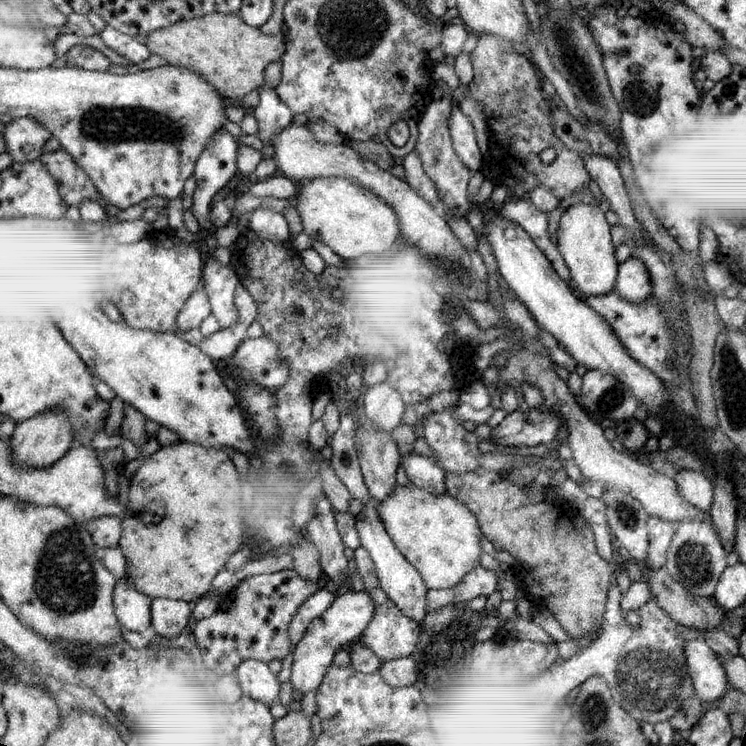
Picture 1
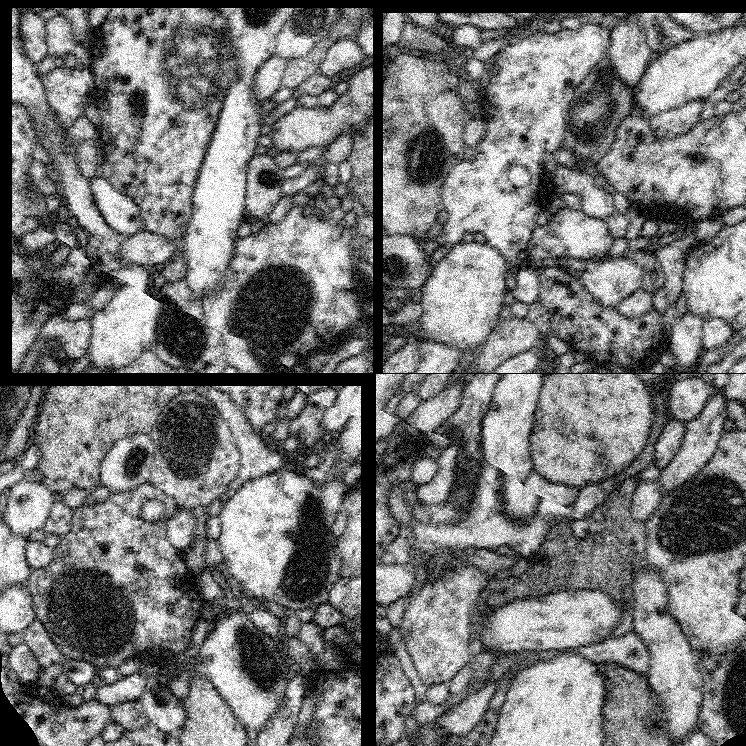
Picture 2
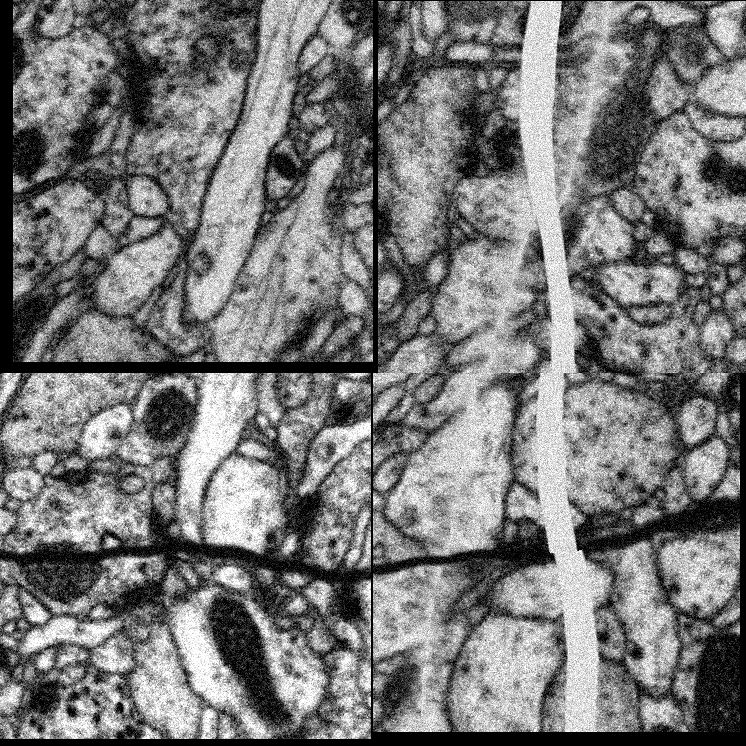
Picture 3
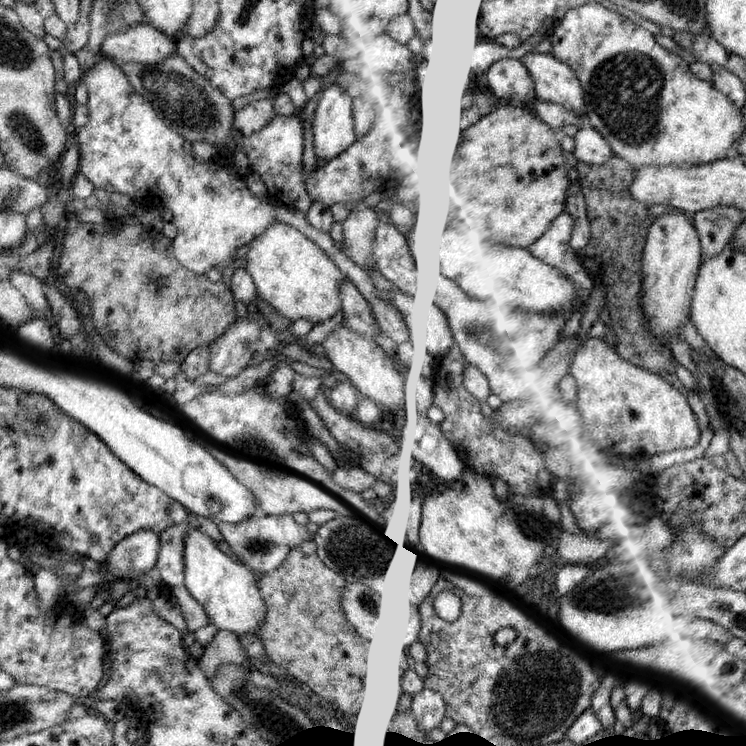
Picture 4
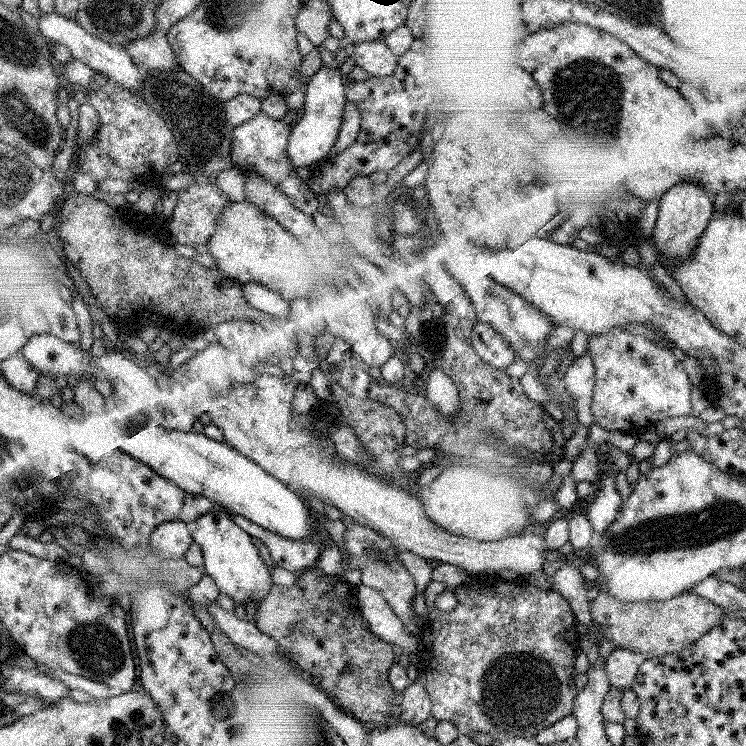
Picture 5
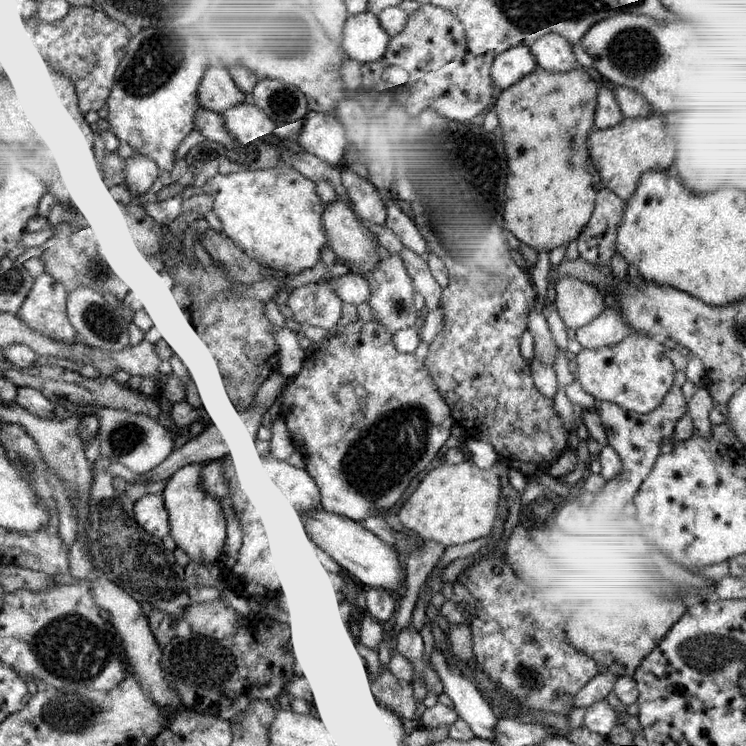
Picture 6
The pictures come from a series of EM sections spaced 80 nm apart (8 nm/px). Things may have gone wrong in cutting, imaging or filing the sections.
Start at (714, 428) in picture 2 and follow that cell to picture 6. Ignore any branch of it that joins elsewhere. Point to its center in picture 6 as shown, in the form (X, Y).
(555, 54)

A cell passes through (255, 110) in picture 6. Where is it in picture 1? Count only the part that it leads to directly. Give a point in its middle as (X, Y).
(391, 634)

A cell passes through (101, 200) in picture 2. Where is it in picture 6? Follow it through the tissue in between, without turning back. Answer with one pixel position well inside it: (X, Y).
(150, 512)

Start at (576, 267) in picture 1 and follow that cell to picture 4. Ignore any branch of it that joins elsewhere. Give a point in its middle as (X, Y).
(230, 590)

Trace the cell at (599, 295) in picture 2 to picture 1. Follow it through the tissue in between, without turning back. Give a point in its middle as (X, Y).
(341, 622)

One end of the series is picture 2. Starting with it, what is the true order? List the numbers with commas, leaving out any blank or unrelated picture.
2, 4, 3, 5, 1, 6

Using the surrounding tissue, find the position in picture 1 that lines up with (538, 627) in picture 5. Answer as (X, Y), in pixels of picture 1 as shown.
(315, 77)

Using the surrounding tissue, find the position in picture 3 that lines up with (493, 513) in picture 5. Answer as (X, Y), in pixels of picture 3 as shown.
(236, 524)

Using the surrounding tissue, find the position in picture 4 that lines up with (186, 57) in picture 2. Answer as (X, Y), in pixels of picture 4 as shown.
(16, 435)

